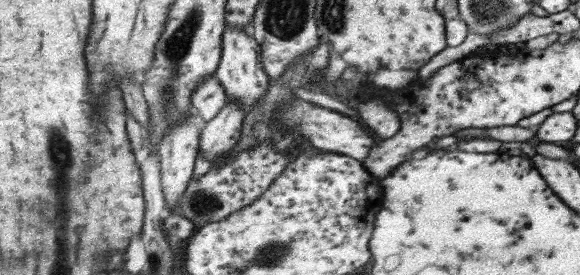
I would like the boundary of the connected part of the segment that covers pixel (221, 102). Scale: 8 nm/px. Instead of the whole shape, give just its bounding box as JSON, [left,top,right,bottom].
[194,75,227,121]

